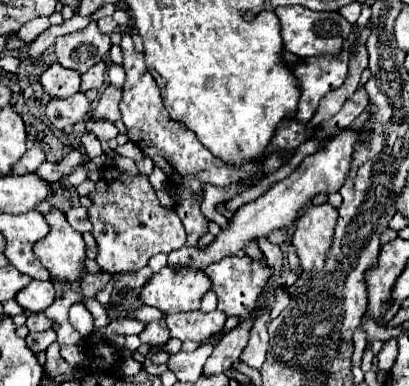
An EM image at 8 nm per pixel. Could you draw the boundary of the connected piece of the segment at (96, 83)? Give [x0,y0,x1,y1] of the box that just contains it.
[81,61,107,93]

